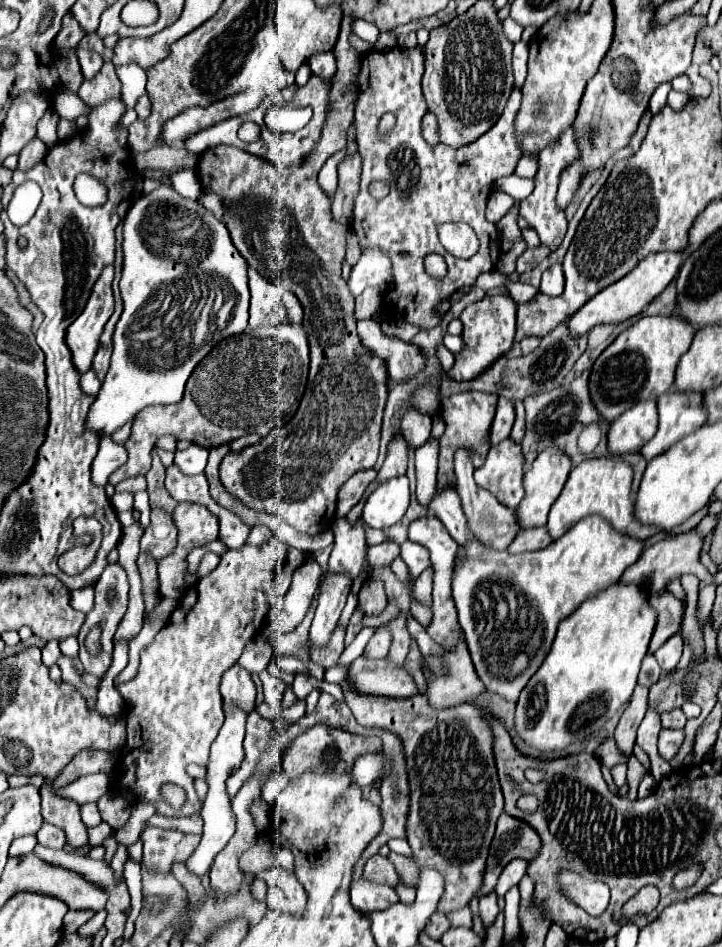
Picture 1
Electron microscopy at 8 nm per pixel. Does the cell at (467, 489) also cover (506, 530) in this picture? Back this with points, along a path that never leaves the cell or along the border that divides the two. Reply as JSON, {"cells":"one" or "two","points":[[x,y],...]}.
{"cells":"one","points":[[479,507]]}

